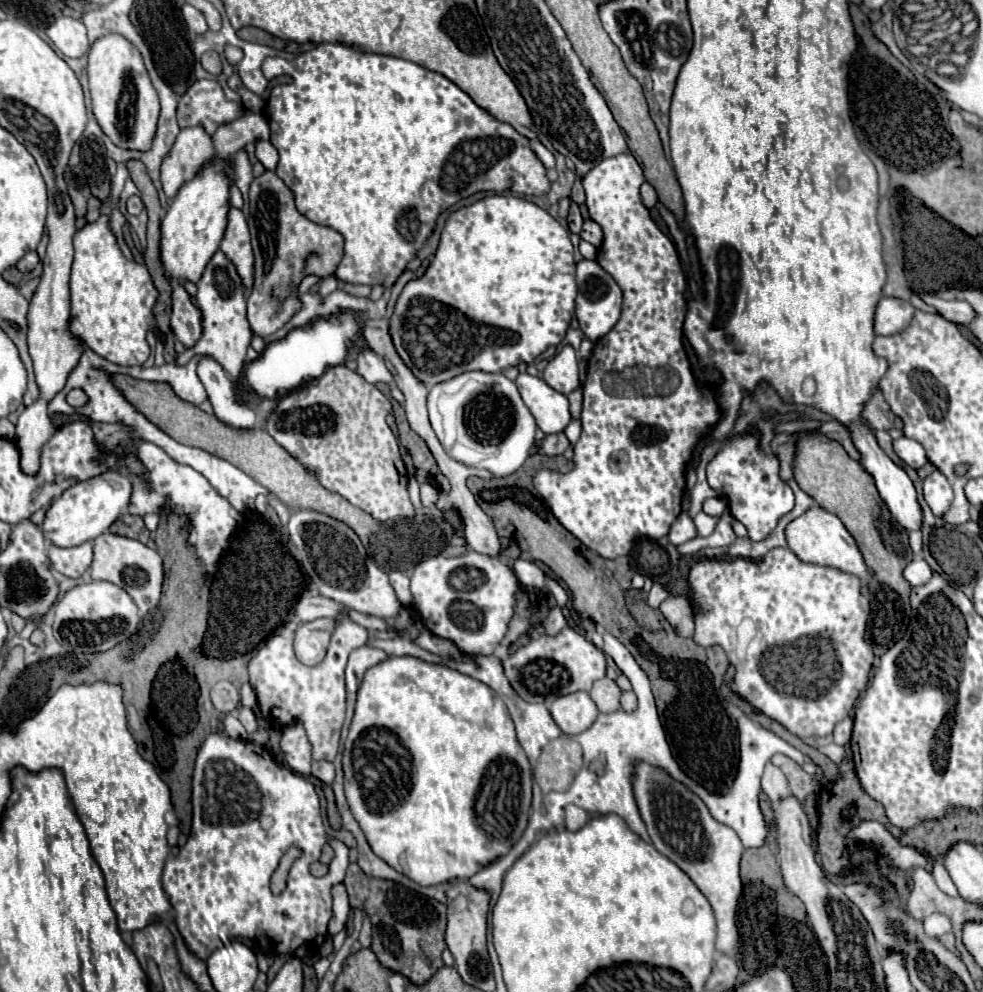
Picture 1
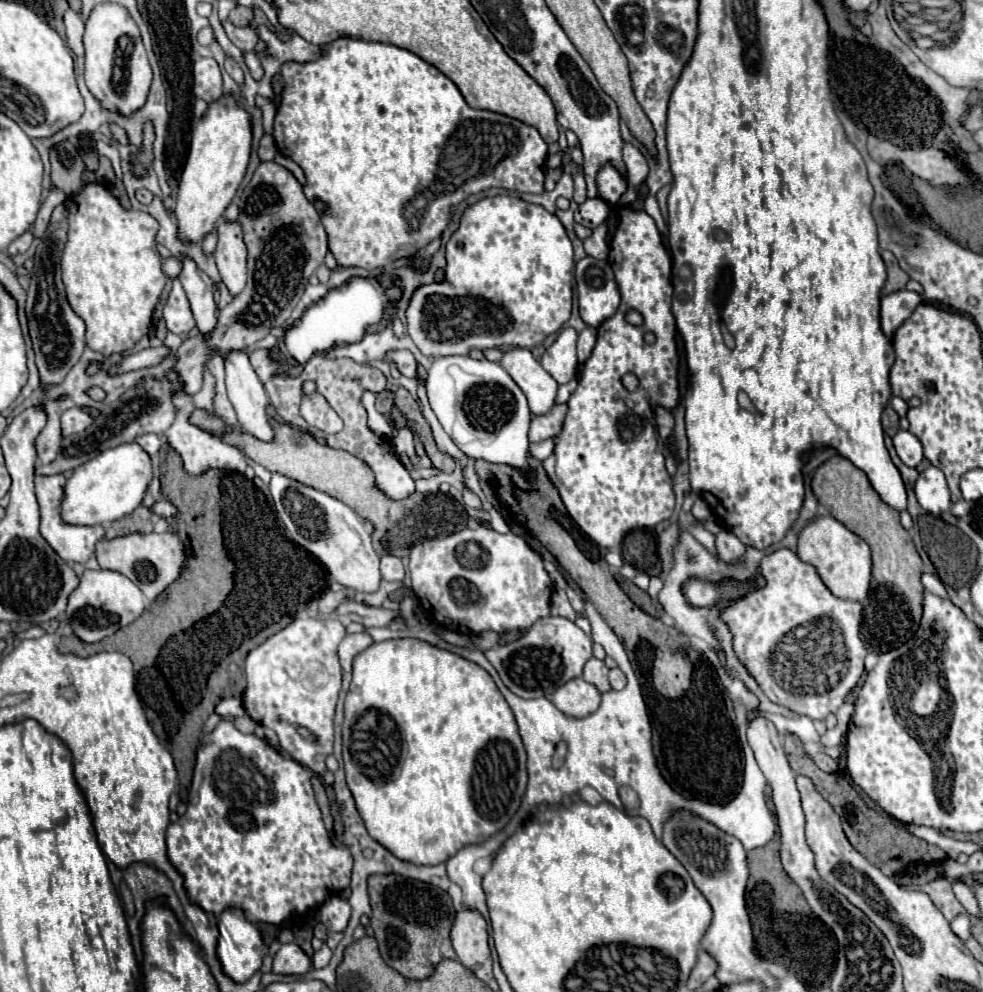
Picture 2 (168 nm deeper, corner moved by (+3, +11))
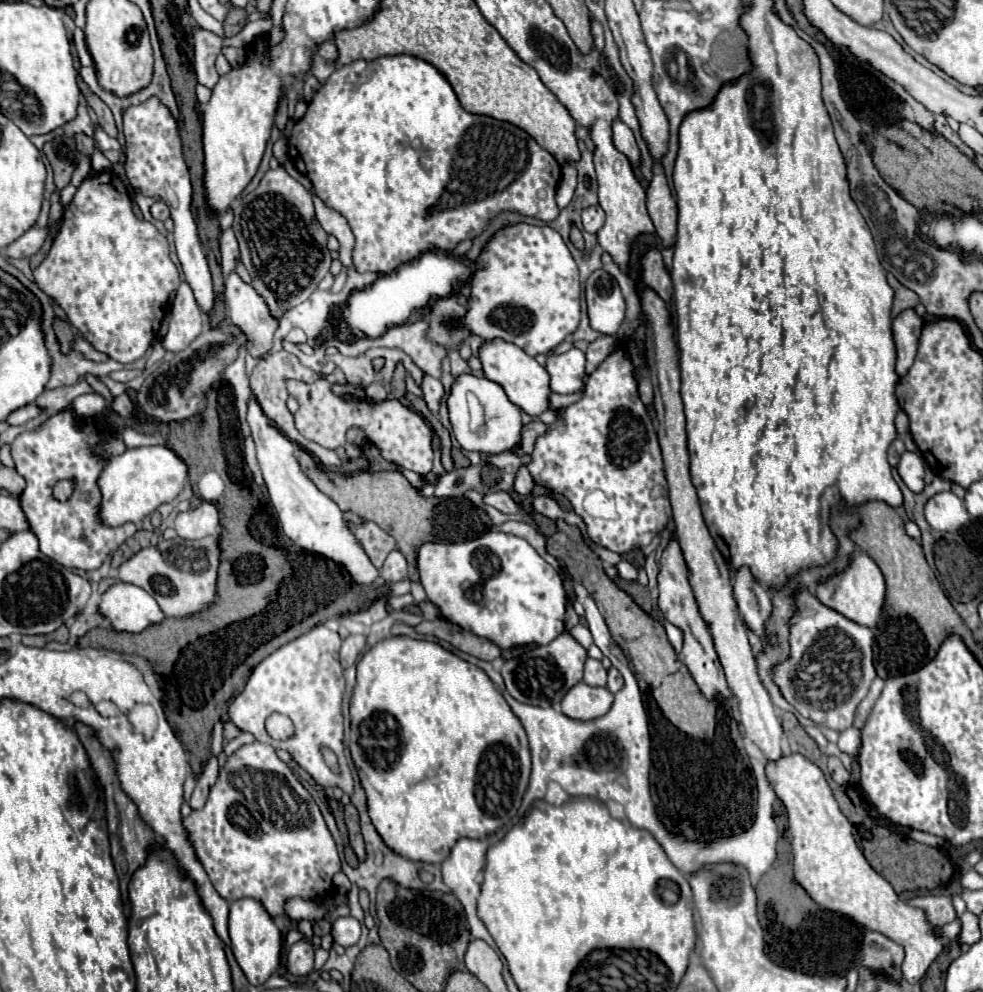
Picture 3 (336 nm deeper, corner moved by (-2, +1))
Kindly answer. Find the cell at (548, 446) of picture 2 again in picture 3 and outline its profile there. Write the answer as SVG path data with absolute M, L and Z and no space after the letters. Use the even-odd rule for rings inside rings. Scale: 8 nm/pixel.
M495 455L491 459L483 457L479 465L471 465L467 469L453 469L451 473L441 475L435 497L459 497L469 489L479 493L497 493L513 491L513 481L517 471L523 465L531 463L531 455Z

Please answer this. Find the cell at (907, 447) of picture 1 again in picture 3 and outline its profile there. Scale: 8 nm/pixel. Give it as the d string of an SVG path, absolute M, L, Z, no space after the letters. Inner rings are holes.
M905 451L899 459L899 465L897 465L897 471L901 475L901 479L905 481L905 485L919 493L923 489L923 475L925 475L925 461L919 453L913 453L913 451Z

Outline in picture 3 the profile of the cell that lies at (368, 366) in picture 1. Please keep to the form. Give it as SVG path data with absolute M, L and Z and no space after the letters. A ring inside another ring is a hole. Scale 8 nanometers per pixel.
M423 375L421 389L423 389L423 397L425 397L429 409L431 409L433 413L437 413L437 409L439 409L439 399L445 395L441 381L435 379L435 377L431 377L431 375Z

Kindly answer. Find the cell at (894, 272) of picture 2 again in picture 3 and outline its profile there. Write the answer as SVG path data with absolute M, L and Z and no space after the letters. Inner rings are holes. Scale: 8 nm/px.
M889 275L889 283L895 291L895 301L893 301L893 317L899 315L903 309L915 307L919 303L919 295L915 295L911 289L907 289L905 285L901 285L893 275Z

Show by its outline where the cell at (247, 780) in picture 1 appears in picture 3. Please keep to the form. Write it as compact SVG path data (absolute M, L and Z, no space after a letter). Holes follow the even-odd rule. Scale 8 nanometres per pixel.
M251 743L251 745L243 745L239 747L223 765L223 769L219 771L219 777L215 781L215 785L209 789L209 797L203 809L199 811L191 811L189 817L183 819L183 827L187 831L189 843L195 849L195 857L201 861L205 873L209 875L215 891L225 899L225 901L235 901L235 899L243 899L243 897L251 897L257 903L261 903L265 907L265 911L275 919L275 917L285 917L285 901L293 899L293 897L301 897L301 899L311 899L311 901L321 901L325 897L325 893L333 893L335 885L333 885L333 875L341 871L341 859L337 853L337 845L331 837L331 831L325 825L325 819L317 807L317 803L313 801L311 793L299 783L299 779L295 777L295 773L275 755L275 749L271 745L263 745L263 743Z

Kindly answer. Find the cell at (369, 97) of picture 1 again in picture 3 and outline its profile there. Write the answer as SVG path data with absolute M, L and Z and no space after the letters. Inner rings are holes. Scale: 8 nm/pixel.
M411 55L379 57L373 61L357 59L349 65L337 67L333 75L313 93L303 119L295 123L287 153L293 165L309 177L325 205L333 207L349 221L355 235L355 249L351 257L353 267L359 273L391 273L399 265L413 261L423 251L449 253L459 241L479 235L487 223L505 209L519 211L541 221L553 221L559 215L555 191L561 179L561 167L553 155L539 147L537 141L523 129L517 127L515 135L515 125L511 123L467 113L449 81L433 65Z

